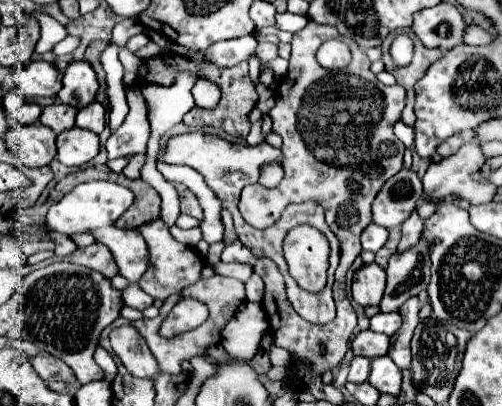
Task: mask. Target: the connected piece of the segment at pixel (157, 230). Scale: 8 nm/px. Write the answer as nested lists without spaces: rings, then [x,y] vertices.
[[[161,219],[145,223],[143,227],[139,227],[139,231],[145,235],[145,243],[149,245],[149,251],[151,251],[149,269],[145,271],[139,281],[139,286],[143,291],[155,299],[167,299],[169,295],[181,293],[185,287],[189,287],[201,279],[201,269],[205,265],[203,257],[193,247],[187,247],[187,245],[175,241],[169,233],[169,227]]]

